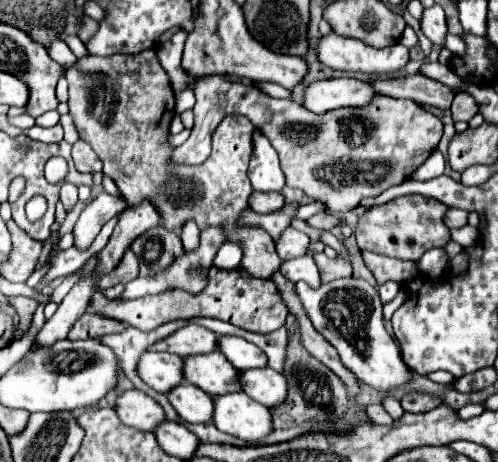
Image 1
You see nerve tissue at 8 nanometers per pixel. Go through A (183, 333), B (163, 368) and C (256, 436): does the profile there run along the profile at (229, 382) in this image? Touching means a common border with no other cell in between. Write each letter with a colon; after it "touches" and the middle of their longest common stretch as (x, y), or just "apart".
A: touches (199, 353)
B: touches (180, 369)
C: touches (227, 393)

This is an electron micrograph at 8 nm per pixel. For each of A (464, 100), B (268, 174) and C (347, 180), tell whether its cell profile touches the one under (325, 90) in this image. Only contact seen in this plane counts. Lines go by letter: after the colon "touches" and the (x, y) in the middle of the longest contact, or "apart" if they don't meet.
A: apart
B: apart
C: touches (337, 108)

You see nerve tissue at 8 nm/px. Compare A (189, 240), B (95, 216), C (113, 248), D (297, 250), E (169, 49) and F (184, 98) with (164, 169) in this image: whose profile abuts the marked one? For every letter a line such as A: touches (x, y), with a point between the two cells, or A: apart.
A: touches (188, 220)
B: touches (124, 197)
C: touches (154, 205)
D: touches (276, 252)
E: touches (165, 70)
F: touches (175, 103)

